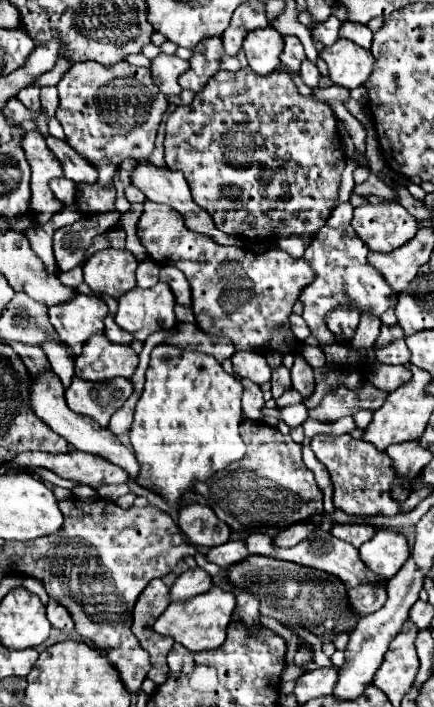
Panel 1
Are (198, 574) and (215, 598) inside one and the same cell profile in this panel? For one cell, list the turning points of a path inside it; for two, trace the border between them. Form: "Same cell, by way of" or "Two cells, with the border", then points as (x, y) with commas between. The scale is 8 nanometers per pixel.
Two cells, with the border (170, 601), (185, 601), (193, 599), (195, 596), (204, 594), (205, 592), (211, 590), (211, 588), (214, 585)

